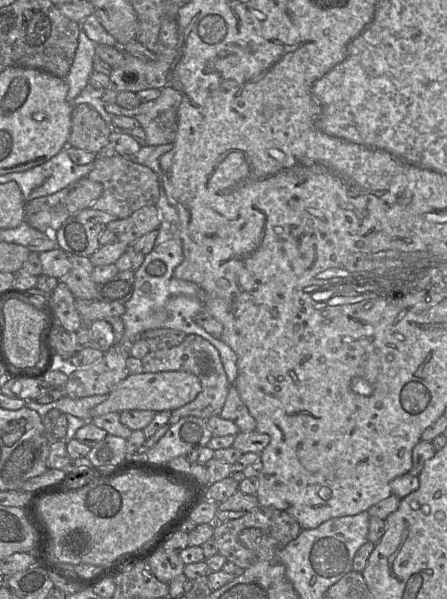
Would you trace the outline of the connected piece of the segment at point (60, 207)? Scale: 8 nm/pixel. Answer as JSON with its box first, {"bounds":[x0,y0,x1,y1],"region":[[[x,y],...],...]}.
{"bounds":[24,178,102,234],"region":[[[81,178],[54,194],[27,201],[24,222],[43,233],[54,234],[68,218],[91,208],[102,192],[100,183]]]}

